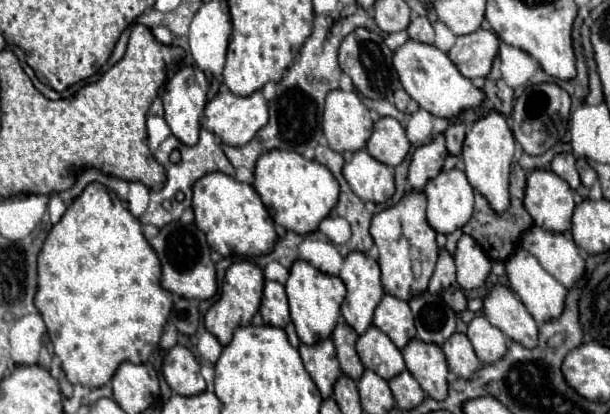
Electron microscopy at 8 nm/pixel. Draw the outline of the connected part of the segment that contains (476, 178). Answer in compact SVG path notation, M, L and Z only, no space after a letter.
M491 110L487 116L479 118L469 130L463 140L463 164L465 164L465 174L471 186L481 192L489 202L493 210L507 210L509 194L507 194L507 182L509 182L509 168L513 162L513 152L515 152L515 138L513 132L507 124L507 118Z

